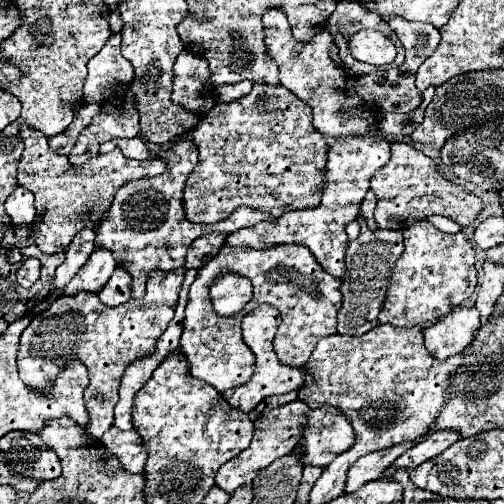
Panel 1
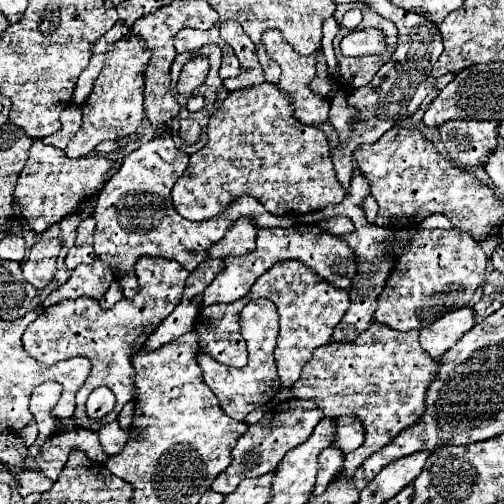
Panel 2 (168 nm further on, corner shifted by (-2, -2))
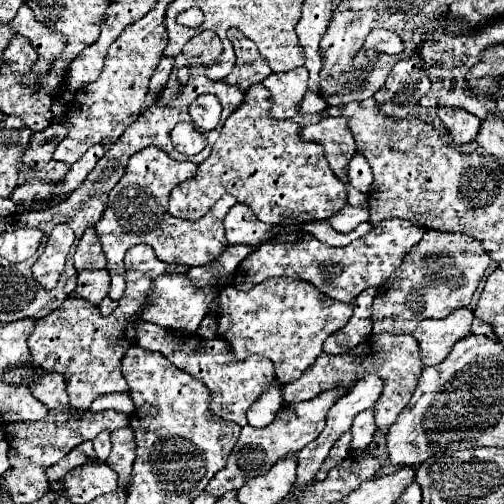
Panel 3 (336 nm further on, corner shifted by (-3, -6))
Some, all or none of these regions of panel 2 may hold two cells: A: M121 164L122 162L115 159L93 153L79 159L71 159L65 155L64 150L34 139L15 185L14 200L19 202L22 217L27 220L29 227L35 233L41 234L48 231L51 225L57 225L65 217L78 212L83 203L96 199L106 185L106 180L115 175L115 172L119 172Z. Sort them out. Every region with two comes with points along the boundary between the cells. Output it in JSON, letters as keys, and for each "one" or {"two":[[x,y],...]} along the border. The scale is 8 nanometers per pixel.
{"A":"one"}

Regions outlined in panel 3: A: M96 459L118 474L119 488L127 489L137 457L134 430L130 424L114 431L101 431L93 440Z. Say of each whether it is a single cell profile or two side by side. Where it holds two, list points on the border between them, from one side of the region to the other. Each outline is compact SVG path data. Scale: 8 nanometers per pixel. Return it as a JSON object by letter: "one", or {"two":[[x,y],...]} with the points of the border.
{"A":{"two":[[110,432],[110,450],[105,462]]}}

